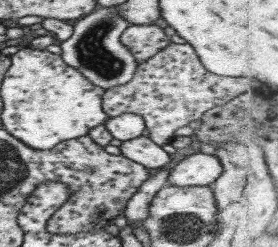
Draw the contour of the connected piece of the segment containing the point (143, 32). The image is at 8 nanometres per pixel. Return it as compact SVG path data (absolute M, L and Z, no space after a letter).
M130 25L121 34L121 43L133 53L139 64L147 61L165 49L170 43L169 36L165 34L160 26L151 25Z

